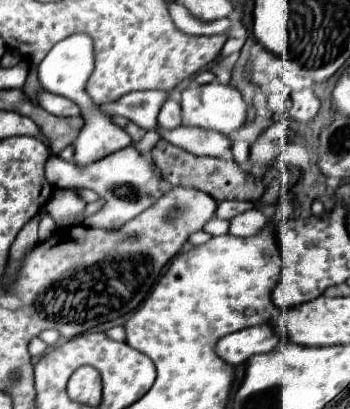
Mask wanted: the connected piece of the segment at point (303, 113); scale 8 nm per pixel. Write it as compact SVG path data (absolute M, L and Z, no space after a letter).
M307 87L293 93L293 107L289 111L289 117L299 123L311 123L317 117L319 107L321 107L321 101L315 97L313 89Z

